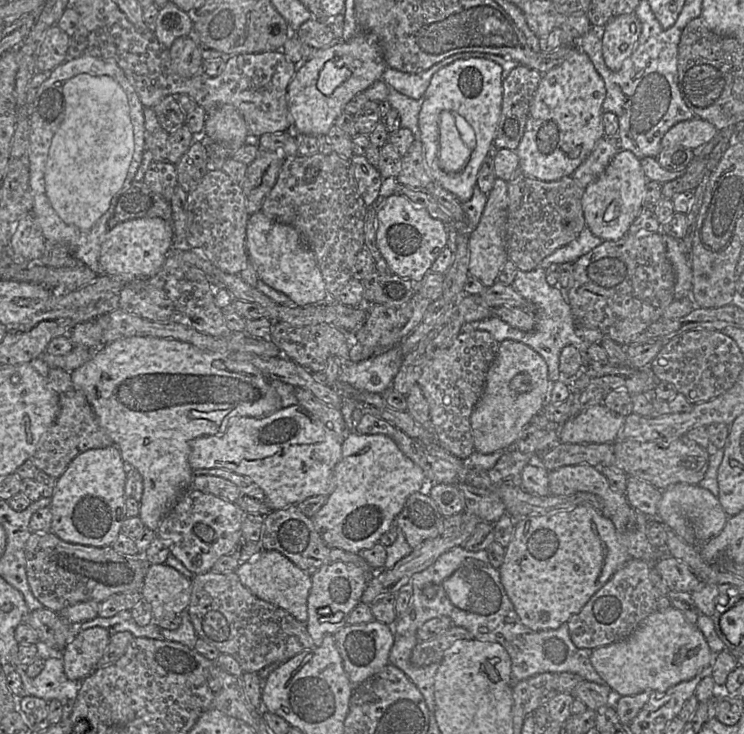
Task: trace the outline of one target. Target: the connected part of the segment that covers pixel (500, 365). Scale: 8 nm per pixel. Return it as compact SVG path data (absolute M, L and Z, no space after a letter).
M516 340L499 343L497 355L486 375L483 393L471 414L474 450L490 454L511 448L533 416L550 403L551 382L543 357Z

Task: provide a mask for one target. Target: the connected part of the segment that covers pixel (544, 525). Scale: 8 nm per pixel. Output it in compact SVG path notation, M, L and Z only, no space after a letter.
M581 505L573 510L531 515L515 521L512 539L505 548L504 560L498 570L501 583L522 624L533 631L555 630L567 623L631 559L617 536L613 522L592 506Z

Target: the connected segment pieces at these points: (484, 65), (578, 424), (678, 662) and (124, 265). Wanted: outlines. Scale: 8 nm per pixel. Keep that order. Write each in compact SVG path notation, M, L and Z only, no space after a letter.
M485 58L458 59L433 75L422 99L419 129L427 172L434 183L452 193L461 204L471 199L479 170L494 144L502 110L502 72L501 65Z
M601 403L556 426L560 443L604 444L614 443L620 438L624 421L625 416Z
M670 606L645 617L626 638L593 649L590 653L590 662L598 675L611 688L614 696L621 697L645 691L665 692L682 681L692 679L712 666L713 652L700 629L689 623L680 610Z
M146 217L120 222L103 236L99 254L102 274L153 277L160 271L172 246L173 228L170 221L160 217Z

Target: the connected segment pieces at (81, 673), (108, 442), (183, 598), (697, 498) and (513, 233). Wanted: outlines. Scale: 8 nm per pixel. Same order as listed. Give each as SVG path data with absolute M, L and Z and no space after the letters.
M102 627L80 631L63 652L64 673L68 679L82 681L97 668L111 634Z
M50 368L46 377L49 386L59 396L60 408L56 420L41 437L37 444L37 449L30 460L39 470L58 479L78 454L89 449L112 446L114 443L107 432L100 426L98 418L84 392L73 383L71 372L60 368Z
M148 564L141 595L150 604L153 623L179 616L190 603L192 581L164 564Z
M677 483L662 490L657 506L657 518L691 545L703 544L716 536L725 526L728 515L718 498L698 484Z
M519 167L508 184L506 252L521 271L531 271L555 250L575 240L586 227L582 208L585 189L571 176L556 181L542 181L527 176Z

